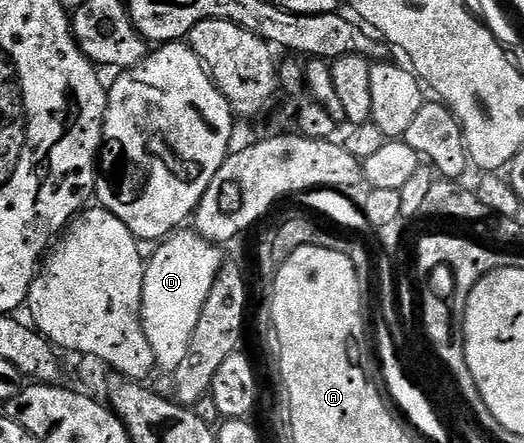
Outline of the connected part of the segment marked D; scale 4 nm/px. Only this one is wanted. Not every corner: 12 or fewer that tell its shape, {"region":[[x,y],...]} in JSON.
{"region":[[166,237],[143,269],[143,329],[160,369],[185,362],[224,249]]}

